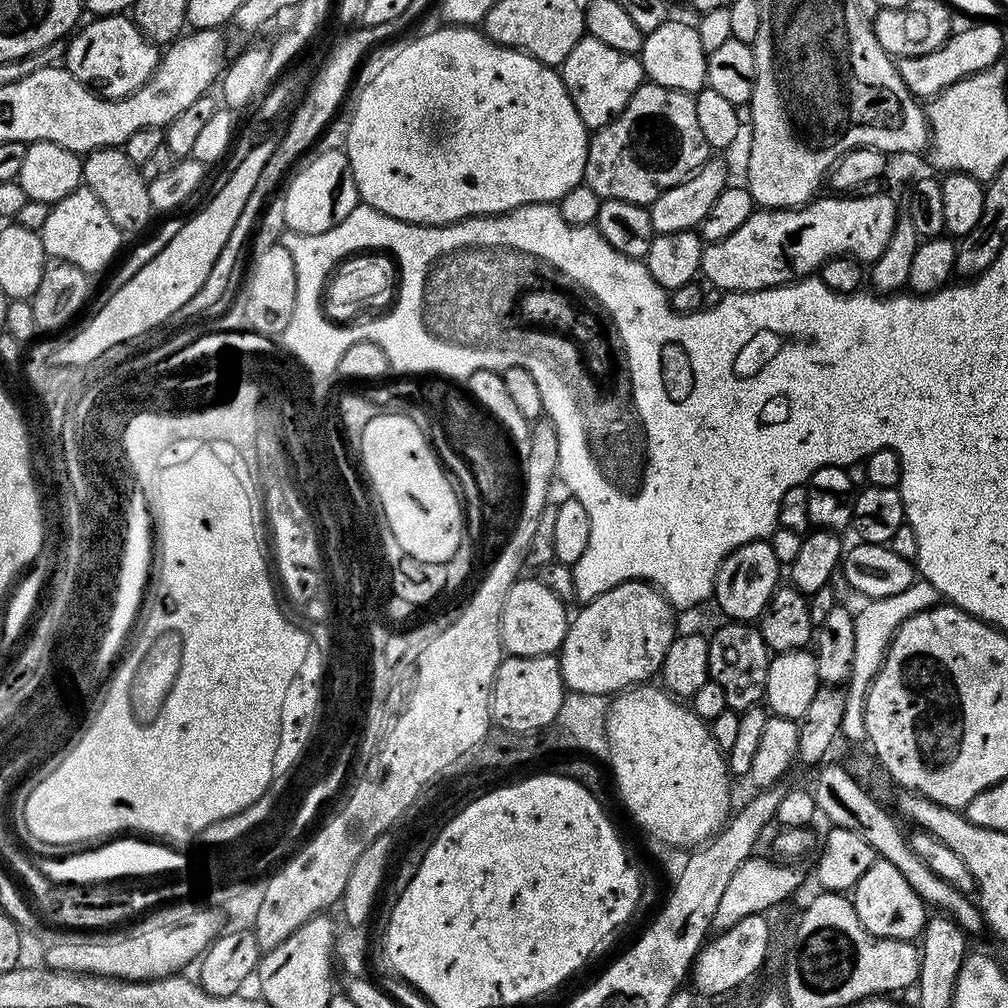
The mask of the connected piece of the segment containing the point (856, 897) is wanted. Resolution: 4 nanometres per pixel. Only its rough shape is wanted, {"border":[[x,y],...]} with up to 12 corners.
{"border":[[879,858],[851,889],[858,922],[915,941],[930,915],[898,866]]}

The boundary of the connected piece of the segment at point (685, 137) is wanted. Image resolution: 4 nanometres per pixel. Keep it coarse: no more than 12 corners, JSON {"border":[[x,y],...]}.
{"border":[[645,82],[591,133],[583,183],[647,206],[710,149],[693,97]]}

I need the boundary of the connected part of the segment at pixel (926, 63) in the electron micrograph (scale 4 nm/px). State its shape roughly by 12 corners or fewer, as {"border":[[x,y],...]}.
{"border":[[984,20],[935,51],[901,57],[912,95],[929,100],[999,63],[1004,34]]}

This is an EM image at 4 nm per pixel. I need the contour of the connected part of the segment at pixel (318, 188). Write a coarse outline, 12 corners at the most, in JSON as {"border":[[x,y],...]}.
{"border":[[347,151],[320,152],[283,189],[283,227],[317,236],[361,203]]}

